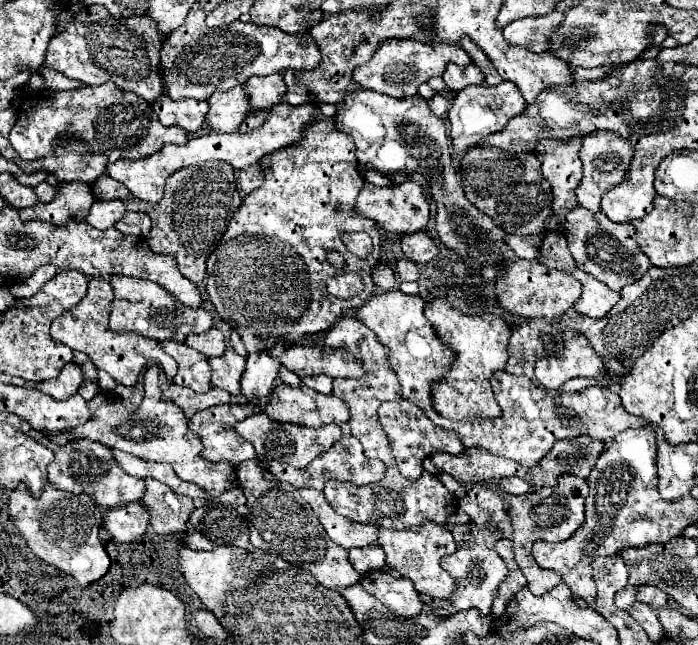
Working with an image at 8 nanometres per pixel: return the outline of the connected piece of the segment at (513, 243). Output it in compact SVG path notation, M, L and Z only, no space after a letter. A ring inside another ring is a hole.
M508 234L506 240L510 240L510 248L520 256L520 258L526 258L526 260L534 260L540 252L540 242L542 242L544 236L514 236L514 234Z

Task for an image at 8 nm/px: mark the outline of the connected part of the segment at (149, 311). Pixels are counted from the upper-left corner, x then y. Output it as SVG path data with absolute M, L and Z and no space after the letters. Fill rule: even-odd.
M112 276L110 284L114 288L114 302L110 314L110 326L118 332L136 332L158 342L176 340L184 342L188 334L202 334L212 328L212 314L204 308L190 308L182 306L172 294L160 288L156 282L128 278L128 276Z

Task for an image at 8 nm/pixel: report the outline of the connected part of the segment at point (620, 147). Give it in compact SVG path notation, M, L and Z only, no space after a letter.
M598 130L594 134L584 136L582 138L582 150L580 150L580 160L584 164L584 176L582 176L582 184L576 188L578 204L592 210L592 212L598 212L602 196L608 190L616 188L620 182L624 182L626 172L628 172L630 162L632 162L632 152L634 152L632 144L618 134Z

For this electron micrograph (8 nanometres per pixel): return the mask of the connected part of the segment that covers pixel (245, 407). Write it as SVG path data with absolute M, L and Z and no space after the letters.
M220 404L220 406L212 406L208 410L202 410L200 414L194 414L190 418L190 428L200 434L202 438L202 444L204 444L204 450L202 450L202 456L206 460L212 460L212 462L222 462L222 460L228 460L228 462L234 462L238 464L240 460L246 460L250 456L254 456L254 450L252 450L252 444L246 442L244 438L240 438L236 432L234 432L234 424L244 420L246 416L252 416L256 412L264 412L266 404Z

